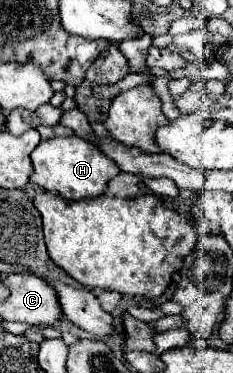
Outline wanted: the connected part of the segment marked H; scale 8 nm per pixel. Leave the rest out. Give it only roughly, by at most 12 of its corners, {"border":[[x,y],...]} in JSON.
{"border":[[79,138],[43,140],[31,182],[97,198],[121,170]]}

